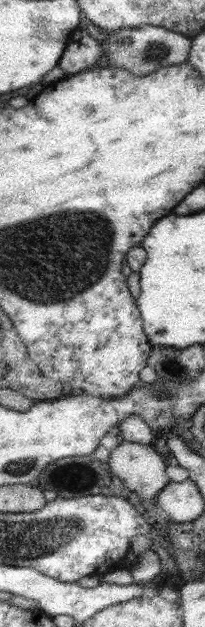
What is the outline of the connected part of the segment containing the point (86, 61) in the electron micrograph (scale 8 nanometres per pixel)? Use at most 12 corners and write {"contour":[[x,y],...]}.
{"contour":[[79,28],[59,67],[78,74],[106,55],[104,43]]}

